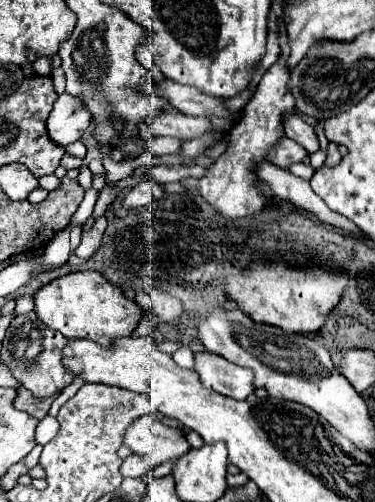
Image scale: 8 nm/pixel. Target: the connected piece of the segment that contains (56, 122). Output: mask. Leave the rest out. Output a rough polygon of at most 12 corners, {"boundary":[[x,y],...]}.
{"boundary":[[63,93],[47,119],[55,145],[83,137],[91,115]]}

